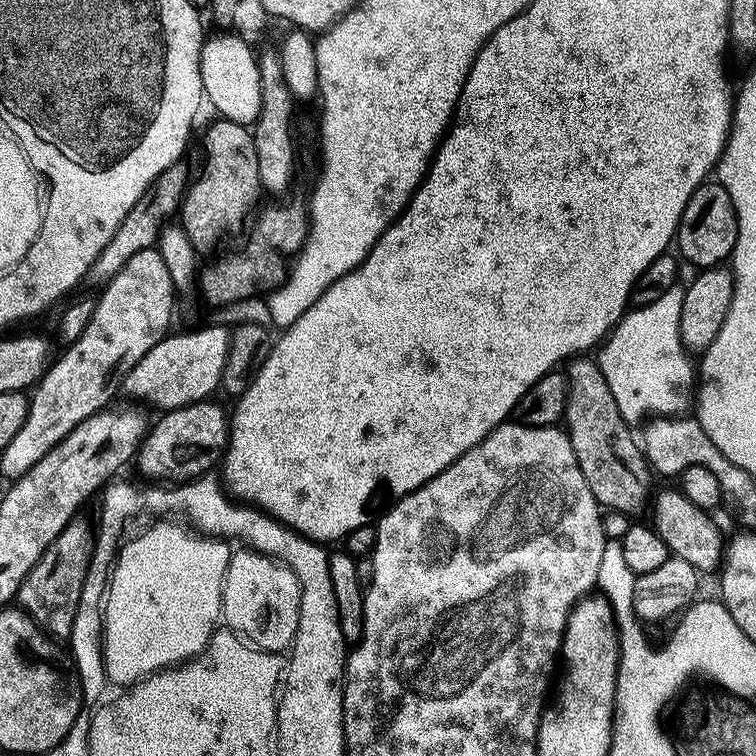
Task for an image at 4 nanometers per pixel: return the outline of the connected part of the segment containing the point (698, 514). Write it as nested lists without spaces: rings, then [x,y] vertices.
[[[672,488],[655,493],[650,504],[651,527],[656,529],[662,542],[666,542],[675,559],[690,562],[690,566],[694,566],[694,570],[701,574],[719,573],[724,562],[726,536],[720,533],[719,526],[712,521],[713,517],[709,513],[698,510],[698,506],[694,506],[694,502],[690,502],[684,492]]]

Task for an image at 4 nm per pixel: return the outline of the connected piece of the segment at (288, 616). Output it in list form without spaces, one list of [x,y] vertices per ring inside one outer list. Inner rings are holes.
[[[251,550],[233,551],[232,561],[224,579],[222,608],[227,609],[227,621],[251,636],[292,636],[298,638],[302,590],[292,568],[273,556]]]

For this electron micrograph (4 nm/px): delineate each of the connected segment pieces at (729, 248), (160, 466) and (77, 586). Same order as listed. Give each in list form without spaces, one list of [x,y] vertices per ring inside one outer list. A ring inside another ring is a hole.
[[[706,182],[690,198],[686,214],[680,223],[676,248],[679,255],[698,270],[723,265],[736,249],[738,242],[738,214],[730,194],[718,182]],[[687,259],[687,260],[686,260]]]
[[[205,402],[202,404],[191,404],[185,408],[179,408],[173,412],[163,413],[161,420],[151,425],[150,431],[144,437],[144,443],[140,446],[138,453],[138,465],[140,472],[152,482],[175,482],[176,484],[187,484],[190,480],[199,480],[201,476],[209,475],[212,467],[223,461],[228,451],[228,437],[230,435],[230,416],[226,411],[216,405],[216,402]]]
[[[78,518],[63,531],[38,566],[27,576],[17,596],[19,607],[29,614],[51,637],[71,639],[76,614],[84,592],[95,548],[94,528]]]

